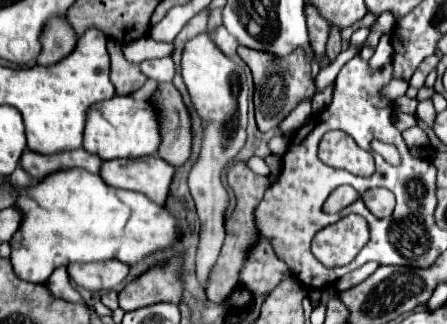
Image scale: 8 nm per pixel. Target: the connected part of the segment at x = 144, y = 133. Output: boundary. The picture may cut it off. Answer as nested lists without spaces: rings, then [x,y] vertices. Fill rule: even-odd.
[[[113,96],[107,102],[99,102],[89,110],[83,148],[101,160],[115,158],[141,158],[157,152],[161,140],[159,114],[151,100],[135,100],[133,96]]]

